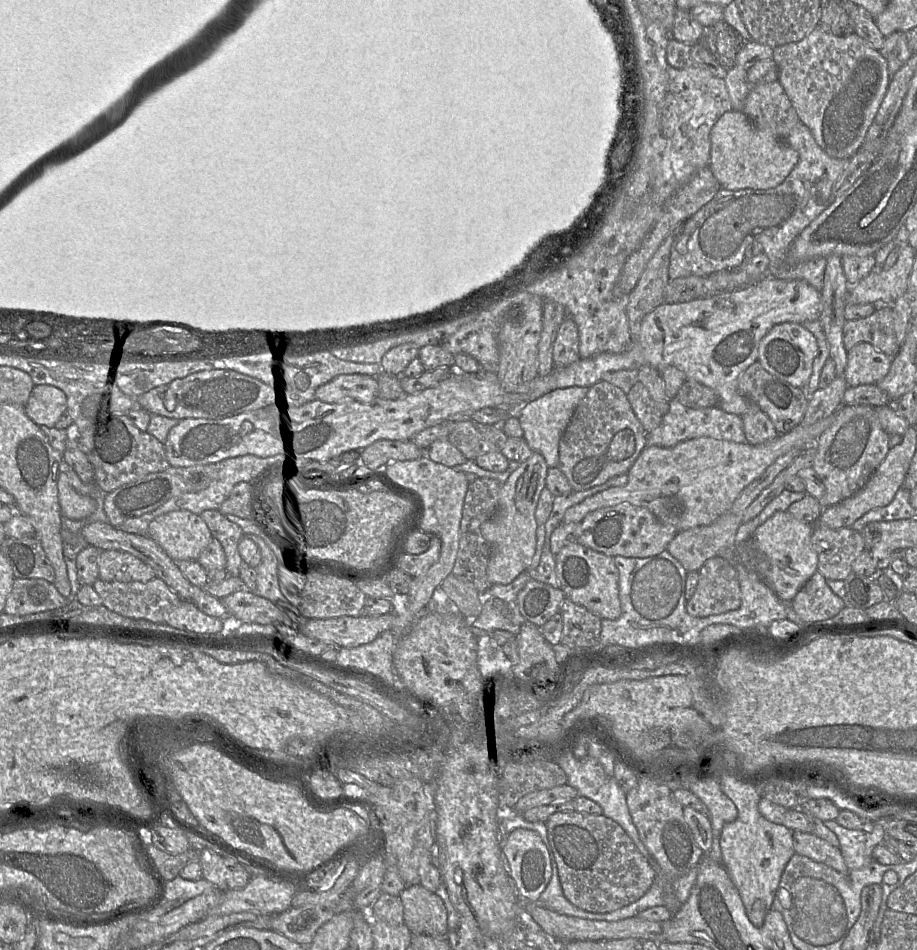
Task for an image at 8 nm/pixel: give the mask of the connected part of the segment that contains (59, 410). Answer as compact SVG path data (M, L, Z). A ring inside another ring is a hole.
M51 385L34 386L24 407L26 415L38 426L54 427L67 409L63 391Z

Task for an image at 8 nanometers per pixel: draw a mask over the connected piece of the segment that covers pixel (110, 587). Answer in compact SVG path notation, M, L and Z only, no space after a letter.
M155 577L149 582L105 582L97 579L92 587L107 609L127 618L147 620L153 623L166 623L169 613L175 609L182 599L171 591L167 584Z

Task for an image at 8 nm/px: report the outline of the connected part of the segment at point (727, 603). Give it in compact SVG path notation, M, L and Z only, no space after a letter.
M721 556L708 559L699 570L699 581L686 610L694 617L708 617L736 610L741 605L741 589L735 567Z

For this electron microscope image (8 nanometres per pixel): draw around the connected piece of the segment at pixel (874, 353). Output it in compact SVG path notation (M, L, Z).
M870 343L857 344L849 351L844 372L848 386L877 384L888 374L892 359Z

